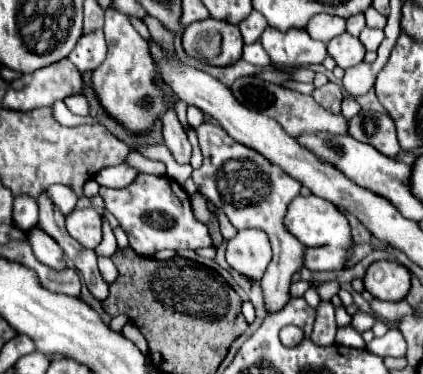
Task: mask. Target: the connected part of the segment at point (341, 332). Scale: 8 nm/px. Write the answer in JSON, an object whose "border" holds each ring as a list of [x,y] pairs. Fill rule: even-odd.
{"border":[[[351,324],[345,327],[338,327],[335,342],[338,345],[352,348],[365,347],[361,333],[355,330]]]}

